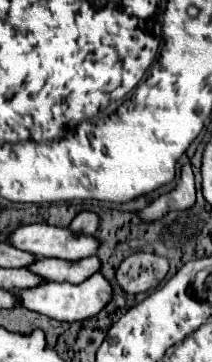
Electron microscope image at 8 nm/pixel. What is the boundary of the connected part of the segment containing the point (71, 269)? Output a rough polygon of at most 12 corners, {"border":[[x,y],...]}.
{"border":[[96,257],[36,259],[28,271],[44,281],[82,283],[98,271]]}

